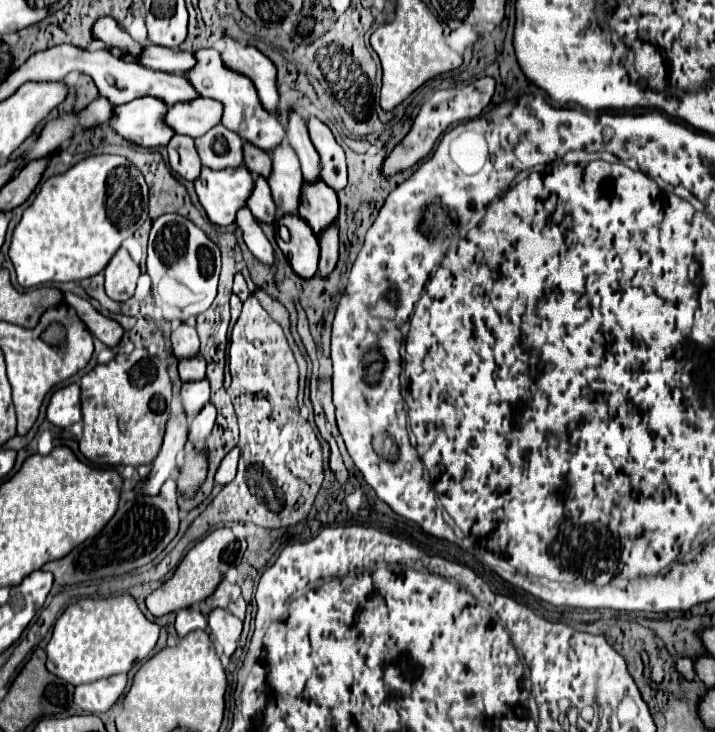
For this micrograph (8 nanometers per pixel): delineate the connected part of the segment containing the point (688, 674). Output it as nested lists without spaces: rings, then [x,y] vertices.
[[[680,658],[680,660],[676,662],[676,668],[678,668],[678,672],[680,672],[686,680],[694,680],[696,672],[694,672],[694,660],[692,660],[692,658]]]

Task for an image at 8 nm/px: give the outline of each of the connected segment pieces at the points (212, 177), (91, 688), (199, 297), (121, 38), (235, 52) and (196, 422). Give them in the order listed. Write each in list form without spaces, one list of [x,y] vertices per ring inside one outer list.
[[[202,168],[202,174],[194,186],[210,222],[218,226],[230,226],[236,220],[236,212],[246,206],[246,200],[254,190],[254,176],[246,168]]]
[[[114,674],[90,684],[82,684],[74,692],[74,704],[88,714],[102,714],[116,704],[126,690],[126,684],[126,674]]]
[[[162,214],[160,218],[154,220],[150,230],[148,274],[152,278],[154,304],[160,308],[162,316],[168,322],[188,322],[196,318],[200,312],[208,310],[216,298],[216,286],[218,286],[218,274],[220,274],[220,248],[188,218],[180,214]]]
[[[102,16],[92,26],[92,38],[100,40],[108,50],[116,50],[128,54],[130,58],[138,58],[144,50],[144,44],[132,40],[132,36],[110,16]]]
[[[224,36],[226,48],[220,52],[222,64],[238,74],[250,78],[256,86],[260,104],[270,114],[278,116],[278,88],[276,88],[276,66],[254,46],[242,46],[230,36]]]
[[[208,402],[192,420],[190,420],[190,438],[188,438],[188,446],[196,446],[196,442],[204,442],[206,436],[212,432],[212,426],[216,422],[216,406],[212,402]]]

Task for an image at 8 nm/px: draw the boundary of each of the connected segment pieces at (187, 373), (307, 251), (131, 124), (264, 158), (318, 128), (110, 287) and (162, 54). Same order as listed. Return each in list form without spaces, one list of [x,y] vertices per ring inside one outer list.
[[[198,352],[192,358],[180,358],[178,360],[178,372],[180,372],[182,382],[188,382],[188,378],[204,378],[206,362],[204,362],[202,354]]]
[[[300,216],[282,218],[278,224],[290,230],[290,240],[280,242],[280,248],[288,258],[292,270],[300,278],[312,278],[312,274],[318,270],[318,238],[312,234],[312,230],[308,230],[308,224]]]
[[[142,96],[128,104],[116,106],[116,118],[110,126],[122,138],[138,146],[144,146],[144,148],[166,146],[170,138],[176,134],[164,122],[166,112],[168,112],[168,106],[160,98]]]
[[[248,142],[244,144],[244,164],[252,174],[262,176],[262,178],[268,178],[272,172],[270,154],[264,154],[264,150],[256,150],[256,148],[248,146]]]
[[[308,118],[308,132],[324,166],[324,182],[336,192],[346,188],[346,156],[342,146],[334,140],[330,128],[318,118]]]
[[[120,248],[106,266],[106,294],[116,302],[126,302],[134,296],[138,276],[138,264],[130,258],[126,248]]]
[[[148,44],[148,50],[144,50],[144,58],[138,58],[140,64],[160,70],[160,72],[170,72],[170,74],[186,74],[196,66],[196,58],[192,52],[176,50],[176,48],[162,48]]]

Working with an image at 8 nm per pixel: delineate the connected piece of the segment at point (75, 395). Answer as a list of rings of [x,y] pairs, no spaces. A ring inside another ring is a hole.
[[[78,384],[64,386],[52,394],[50,404],[48,404],[48,420],[58,428],[68,428],[82,420]]]

